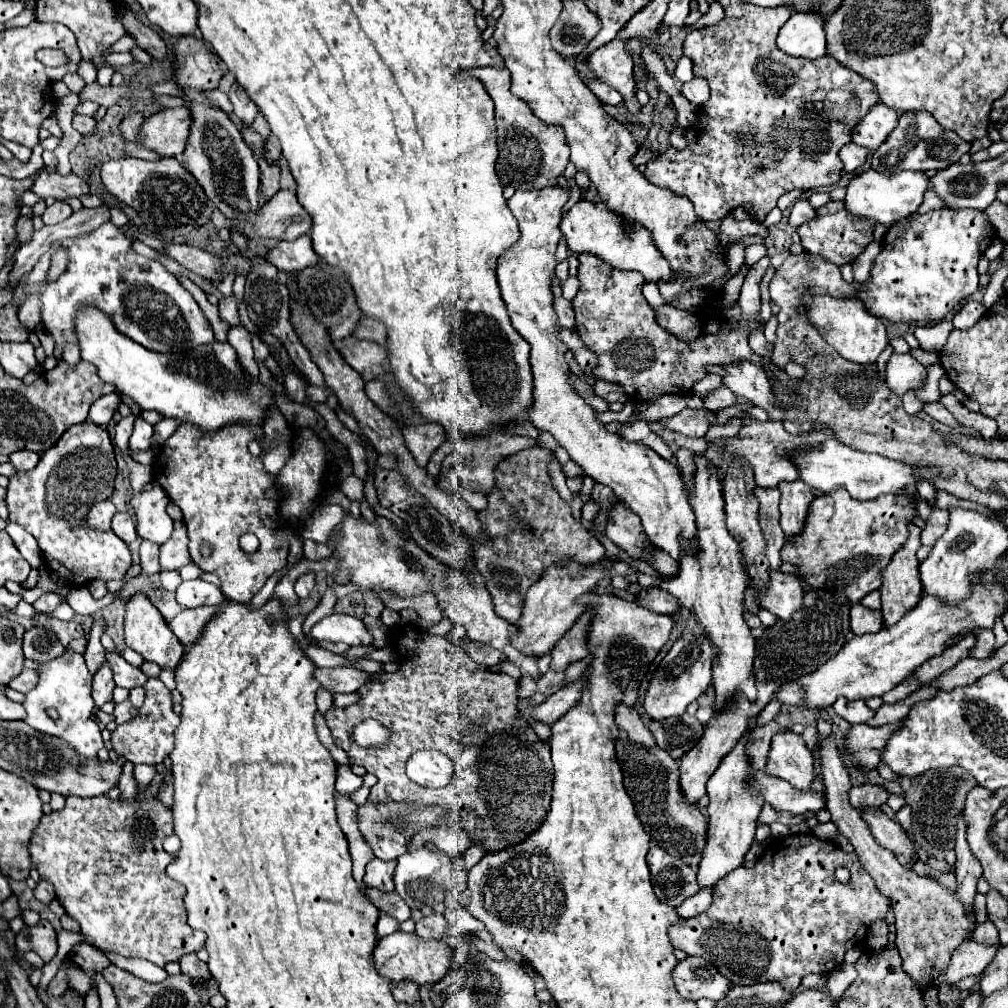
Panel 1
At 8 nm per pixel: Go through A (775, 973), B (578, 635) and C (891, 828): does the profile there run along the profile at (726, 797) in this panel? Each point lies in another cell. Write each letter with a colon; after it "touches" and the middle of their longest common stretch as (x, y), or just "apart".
A: touches (726, 875)
B: apart
C: apart

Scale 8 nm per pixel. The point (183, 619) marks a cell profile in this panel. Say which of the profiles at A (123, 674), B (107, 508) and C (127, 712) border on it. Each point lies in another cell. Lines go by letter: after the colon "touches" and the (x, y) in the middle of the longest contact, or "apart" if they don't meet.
A: apart
B: apart
C: apart

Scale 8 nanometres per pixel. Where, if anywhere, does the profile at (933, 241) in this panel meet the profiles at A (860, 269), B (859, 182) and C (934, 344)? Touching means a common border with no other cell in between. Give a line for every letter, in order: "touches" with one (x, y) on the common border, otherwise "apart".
A: touches (872, 263)
B: touches (902, 219)
C: touches (931, 323)

